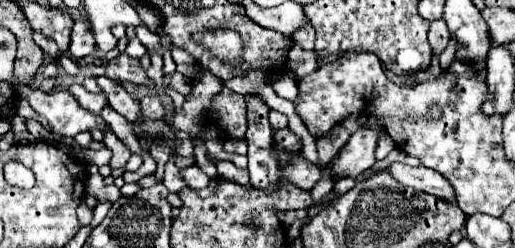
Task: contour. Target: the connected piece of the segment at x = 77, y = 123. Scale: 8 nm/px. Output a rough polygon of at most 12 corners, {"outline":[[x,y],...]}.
{"outline":[[18,85],[50,129],[64,139],[108,131],[104,119],[80,107],[70,91],[50,95]]}

